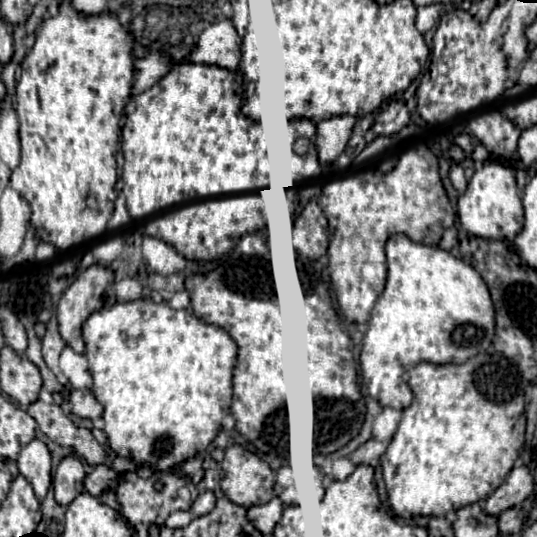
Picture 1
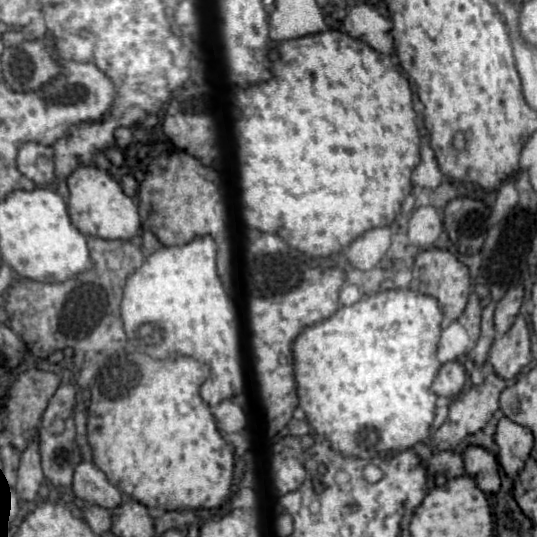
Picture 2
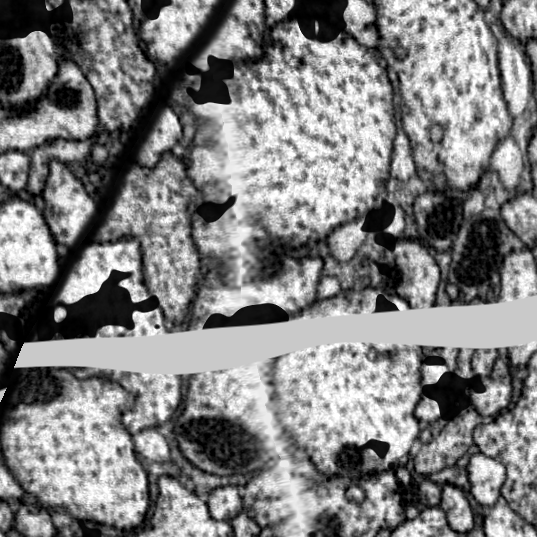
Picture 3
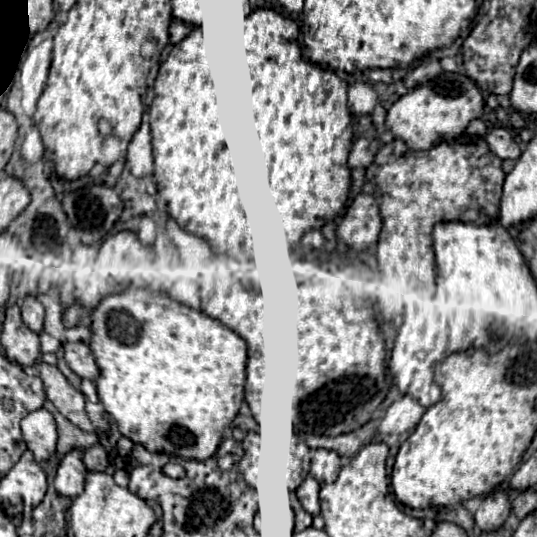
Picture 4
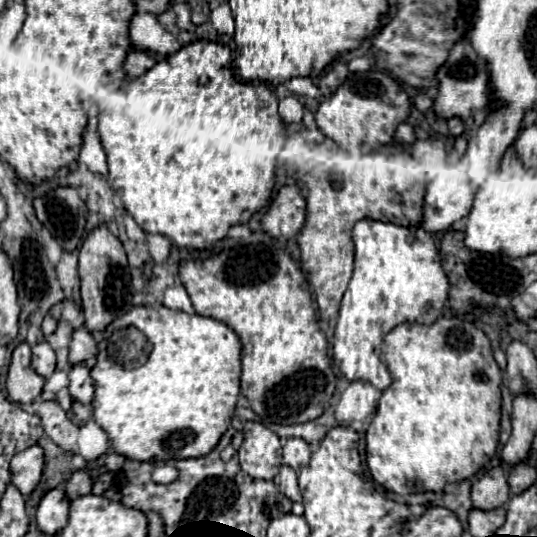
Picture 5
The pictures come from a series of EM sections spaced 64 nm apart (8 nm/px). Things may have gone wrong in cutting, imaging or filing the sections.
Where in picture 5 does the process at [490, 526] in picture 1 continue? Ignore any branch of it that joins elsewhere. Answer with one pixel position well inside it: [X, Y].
[490, 492]

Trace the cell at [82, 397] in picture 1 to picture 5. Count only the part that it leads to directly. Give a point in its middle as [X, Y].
[81, 387]

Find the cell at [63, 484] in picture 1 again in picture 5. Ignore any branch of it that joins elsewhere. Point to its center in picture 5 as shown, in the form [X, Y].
[51, 514]

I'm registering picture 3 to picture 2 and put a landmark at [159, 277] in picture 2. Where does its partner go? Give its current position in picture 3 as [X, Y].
[82, 272]

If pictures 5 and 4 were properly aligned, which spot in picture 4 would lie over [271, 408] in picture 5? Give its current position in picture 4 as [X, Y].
[303, 415]

